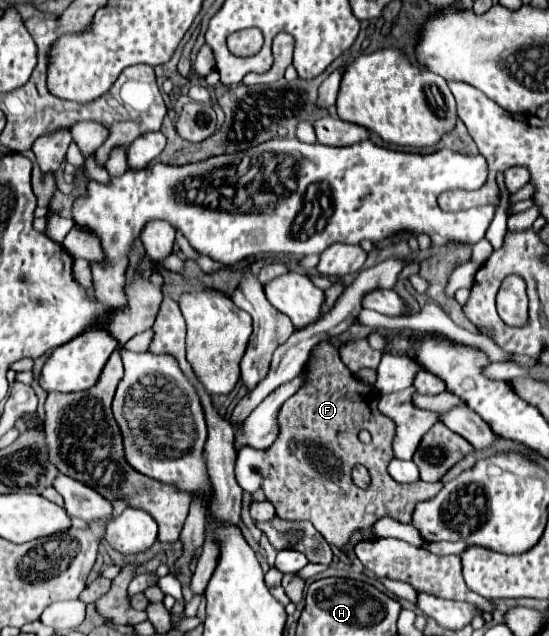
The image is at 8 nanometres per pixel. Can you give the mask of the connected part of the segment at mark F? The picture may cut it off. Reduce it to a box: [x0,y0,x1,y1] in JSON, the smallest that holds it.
[263,342,443,554]

